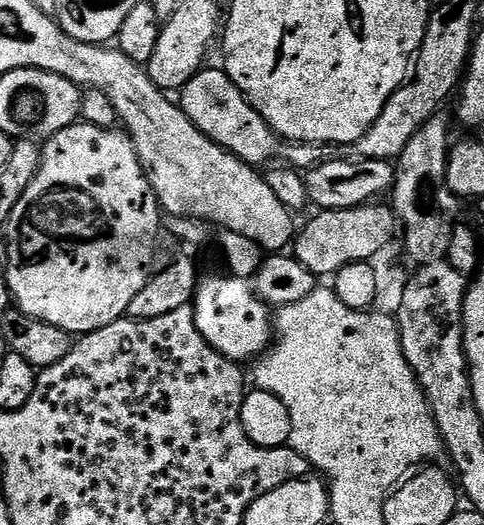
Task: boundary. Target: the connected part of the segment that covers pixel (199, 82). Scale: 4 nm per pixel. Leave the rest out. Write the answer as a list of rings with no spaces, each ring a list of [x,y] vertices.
[[[203,67],[181,89],[180,107],[186,117],[193,122],[212,142],[216,142],[227,152],[251,166],[269,165],[278,152],[279,137],[260,118],[258,111],[246,101],[246,95],[226,75],[221,67]]]

